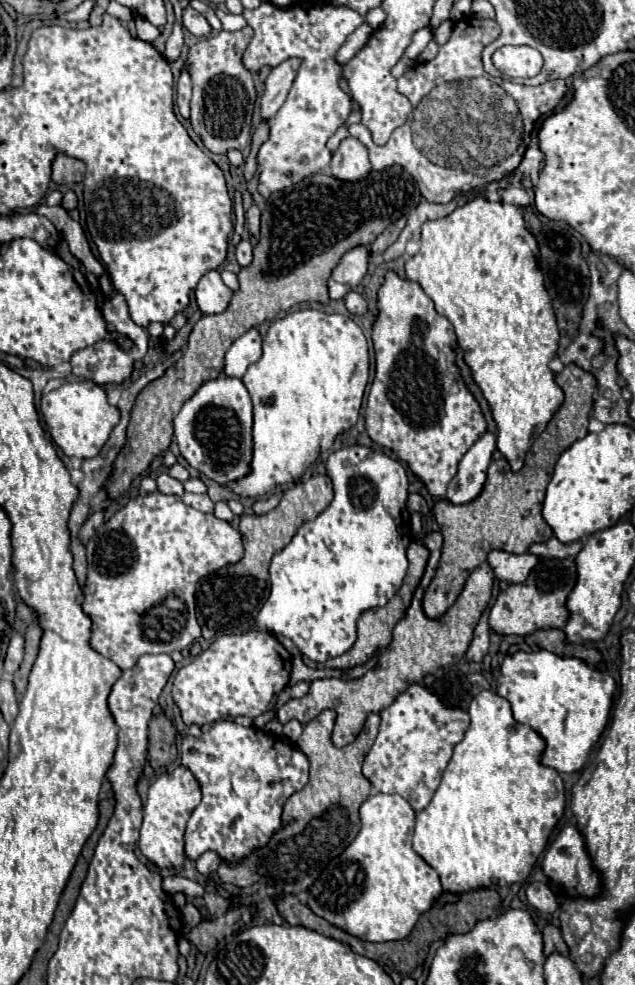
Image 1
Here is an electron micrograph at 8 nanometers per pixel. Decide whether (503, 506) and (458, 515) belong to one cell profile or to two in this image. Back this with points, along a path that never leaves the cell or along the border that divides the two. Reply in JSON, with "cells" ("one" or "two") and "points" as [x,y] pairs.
{"cells":"one","points":[[480,508]]}

